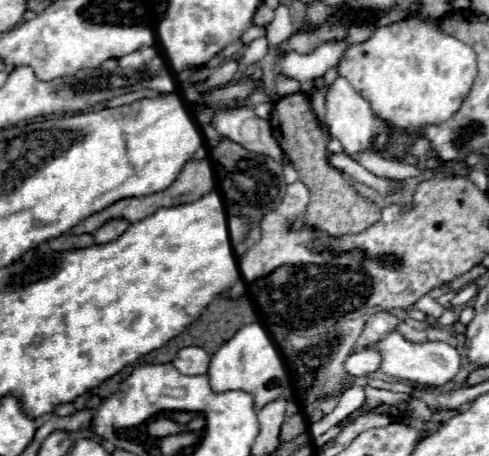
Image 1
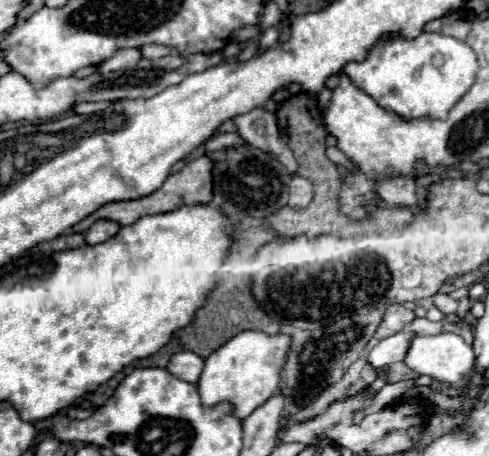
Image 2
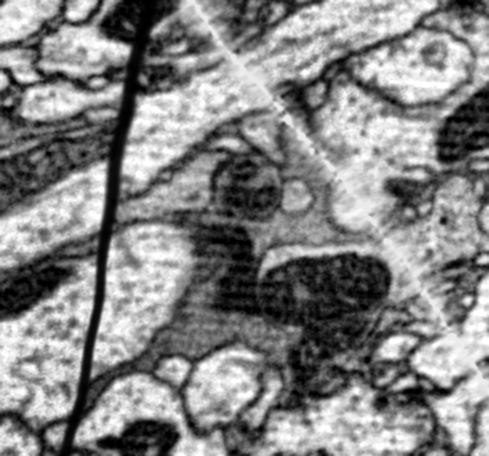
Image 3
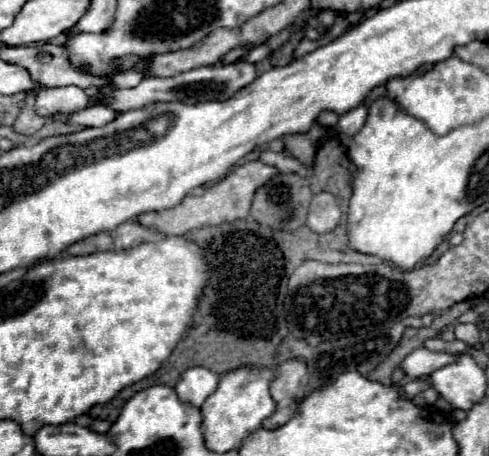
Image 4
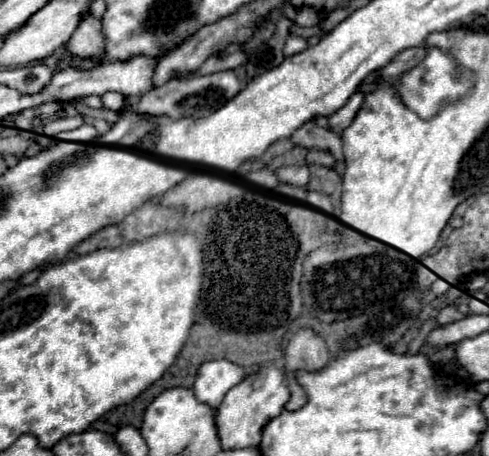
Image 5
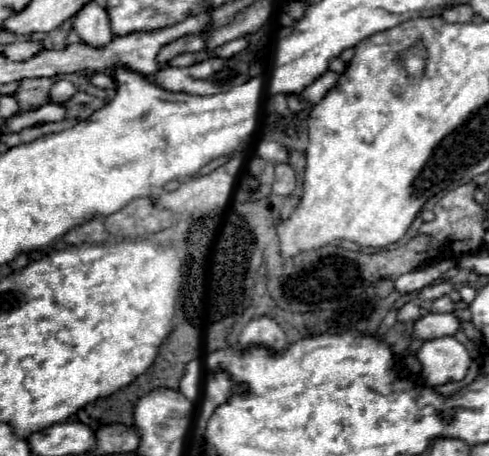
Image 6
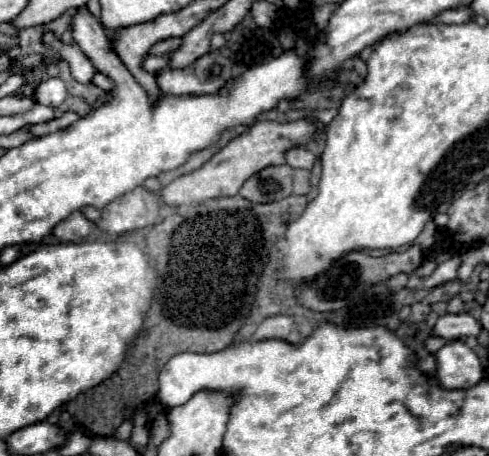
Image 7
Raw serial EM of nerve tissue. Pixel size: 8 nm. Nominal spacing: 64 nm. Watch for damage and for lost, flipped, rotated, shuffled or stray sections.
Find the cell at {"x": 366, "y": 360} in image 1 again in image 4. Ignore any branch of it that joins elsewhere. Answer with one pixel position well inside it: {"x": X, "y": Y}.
{"x": 421, "y": 363}

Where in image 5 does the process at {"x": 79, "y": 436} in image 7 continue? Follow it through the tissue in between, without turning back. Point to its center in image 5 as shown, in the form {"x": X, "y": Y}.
{"x": 136, "y": 451}

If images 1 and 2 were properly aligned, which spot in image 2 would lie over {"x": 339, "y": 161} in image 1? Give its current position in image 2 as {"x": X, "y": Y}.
{"x": 342, "y": 158}

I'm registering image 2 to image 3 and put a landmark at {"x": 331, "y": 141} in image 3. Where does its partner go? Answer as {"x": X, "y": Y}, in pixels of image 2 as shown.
{"x": 341, "y": 148}

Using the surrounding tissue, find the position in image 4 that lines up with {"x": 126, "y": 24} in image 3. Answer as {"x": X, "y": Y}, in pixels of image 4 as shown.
{"x": 134, "y": 27}

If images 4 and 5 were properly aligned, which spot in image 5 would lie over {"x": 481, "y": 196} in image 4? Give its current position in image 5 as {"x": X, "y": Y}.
{"x": 477, "y": 177}

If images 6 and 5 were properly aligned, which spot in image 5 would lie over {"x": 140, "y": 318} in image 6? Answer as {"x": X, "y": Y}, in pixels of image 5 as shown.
{"x": 153, "y": 324}

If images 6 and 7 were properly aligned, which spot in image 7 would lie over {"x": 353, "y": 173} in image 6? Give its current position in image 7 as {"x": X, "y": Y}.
{"x": 369, "y": 176}

